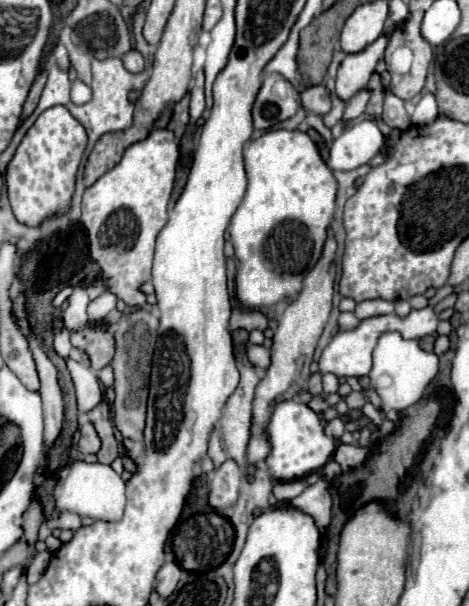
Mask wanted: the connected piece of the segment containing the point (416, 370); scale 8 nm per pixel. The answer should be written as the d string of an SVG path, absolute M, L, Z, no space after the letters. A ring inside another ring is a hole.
M387 332L379 338L373 350L373 368L369 372L371 388L381 396L385 410L407 410L423 396L429 382L435 378L439 358L435 352L421 350L417 340L403 340L397 332Z

